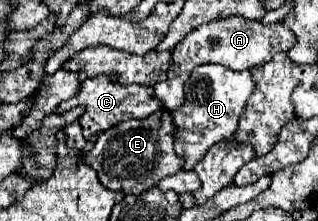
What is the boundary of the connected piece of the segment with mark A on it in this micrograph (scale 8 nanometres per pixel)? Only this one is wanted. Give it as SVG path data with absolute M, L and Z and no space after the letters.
M220 18L218 22L208 22L208 26L200 26L192 30L172 50L172 66L168 72L168 80L154 86L154 94L164 102L168 110L176 110L184 102L184 82L188 80L188 74L200 66L200 64L222 64L230 70L248 70L260 64L266 64L272 60L276 52L288 52L296 44L296 36L292 30L286 30L284 20L276 24L262 24L252 22L246 18Z

